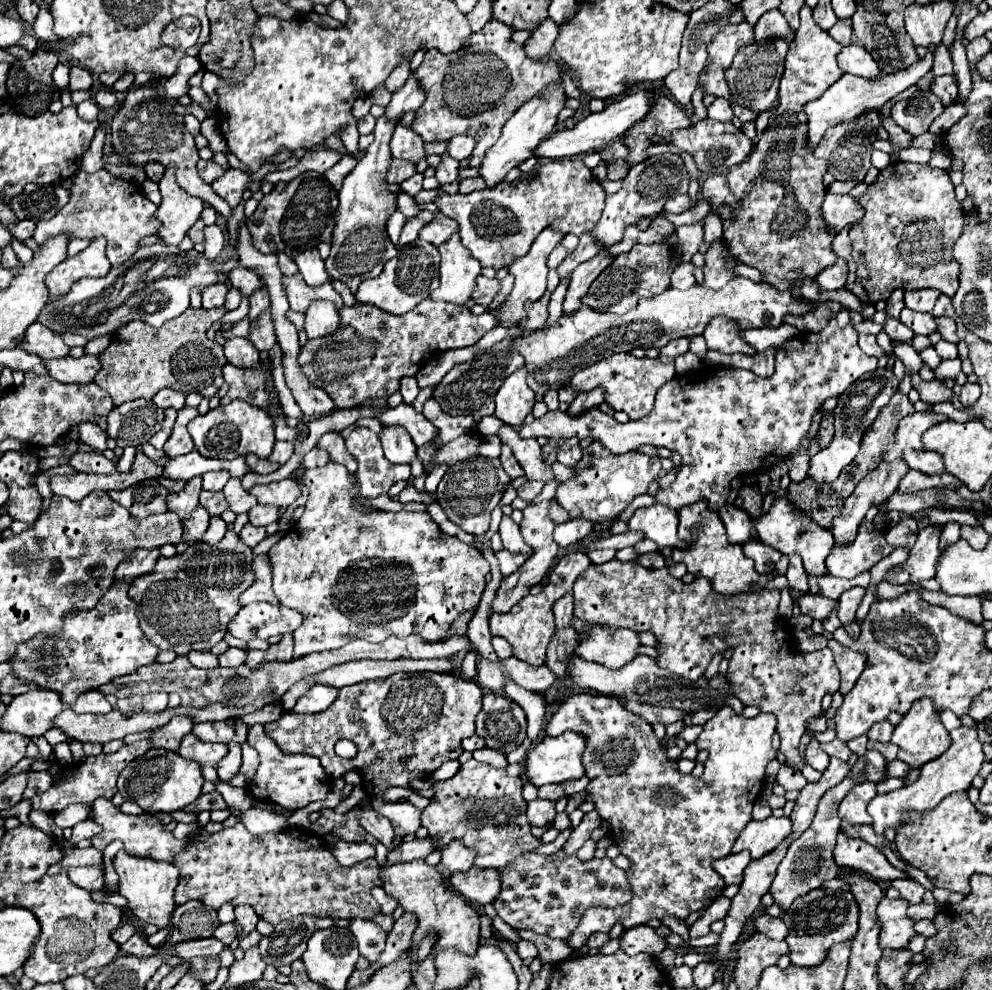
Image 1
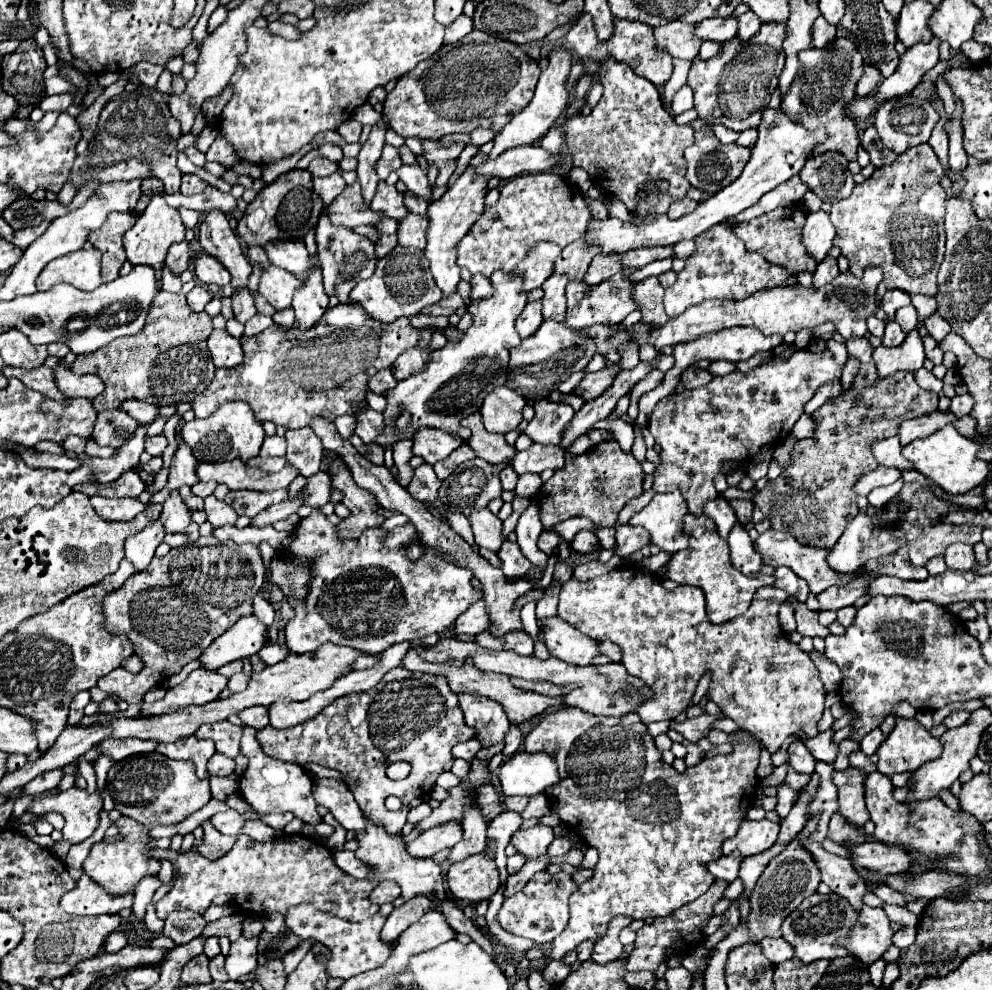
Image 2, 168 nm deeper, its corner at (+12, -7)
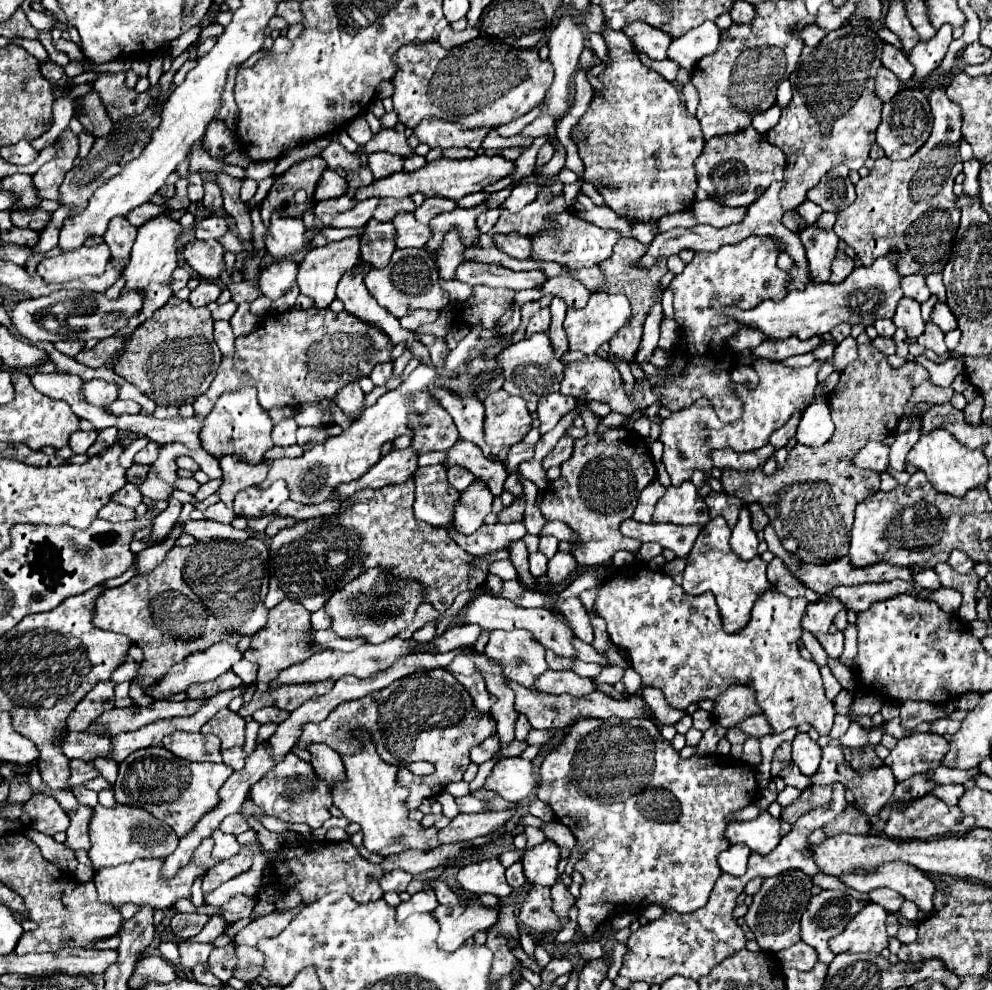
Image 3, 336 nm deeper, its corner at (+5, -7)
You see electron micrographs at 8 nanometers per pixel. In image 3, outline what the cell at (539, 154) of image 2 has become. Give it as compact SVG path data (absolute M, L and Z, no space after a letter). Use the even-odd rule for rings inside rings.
M475 156L469 160L449 160L449 158L439 158L435 162L427 162L423 168L417 172L397 172L393 176L387 176L383 180L375 180L371 186L359 188L355 198L365 200L369 196L381 196L381 198L405 198L415 192L421 192L425 196L445 196L451 200L461 200L467 194L479 192L487 186L497 184L499 180L511 176L515 172L515 162L503 158L503 156Z

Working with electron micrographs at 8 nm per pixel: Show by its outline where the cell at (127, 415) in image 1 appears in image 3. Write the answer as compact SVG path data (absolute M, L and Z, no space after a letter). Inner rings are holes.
M105 428L105 430L99 430L99 436L97 436L95 444L87 450L87 454L89 454L89 456L95 456L95 454L99 454L101 450L111 448L111 446L117 442L117 434L119 434L117 428Z

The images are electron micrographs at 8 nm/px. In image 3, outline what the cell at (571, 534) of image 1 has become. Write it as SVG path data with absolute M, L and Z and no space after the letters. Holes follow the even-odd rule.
M541 536L541 540L539 540L539 550L547 558L551 558L557 552L557 546L559 546L559 540L555 540L555 536Z

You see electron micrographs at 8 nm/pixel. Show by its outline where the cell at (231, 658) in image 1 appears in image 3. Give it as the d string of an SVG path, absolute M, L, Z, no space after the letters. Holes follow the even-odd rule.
M241 660L241 662L237 662L233 668L231 668L245 684L249 684L249 682L253 682L255 680L255 676L257 676L257 666L255 664L251 664L249 660Z

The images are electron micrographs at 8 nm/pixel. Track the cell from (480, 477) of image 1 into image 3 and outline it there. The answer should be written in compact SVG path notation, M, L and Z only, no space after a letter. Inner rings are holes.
M523 442L511 446L509 456L507 456L507 462L505 462L507 472L509 472L509 474L515 472L515 470L519 468L519 464L525 462L525 460L529 460L531 456L533 456L533 446L527 446L527 444L523 444Z

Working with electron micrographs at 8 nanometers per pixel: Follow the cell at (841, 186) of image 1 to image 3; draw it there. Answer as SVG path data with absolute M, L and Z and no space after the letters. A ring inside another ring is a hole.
M805 200L805 202L797 208L797 212L799 212L799 216L801 216L807 224L815 224L817 218L823 214L823 210L821 210L815 202L811 202L811 200Z

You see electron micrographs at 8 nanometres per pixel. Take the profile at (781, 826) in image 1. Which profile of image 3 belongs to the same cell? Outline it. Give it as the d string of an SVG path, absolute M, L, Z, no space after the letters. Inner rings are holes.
M769 812L749 822L731 822L725 830L729 844L745 844L757 854L769 854L781 840L779 820Z

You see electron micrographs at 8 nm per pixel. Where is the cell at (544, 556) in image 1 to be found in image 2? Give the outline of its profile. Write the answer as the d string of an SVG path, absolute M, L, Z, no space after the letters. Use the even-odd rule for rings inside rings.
M476 602L472 608L468 608L468 612L464 612L464 616L460 616L452 628L452 632L456 636L466 634L466 636L476 636L480 632L484 632L488 626L488 614L484 608L484 602Z

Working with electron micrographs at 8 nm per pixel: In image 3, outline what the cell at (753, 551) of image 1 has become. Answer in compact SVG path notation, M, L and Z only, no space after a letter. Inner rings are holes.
M743 508L739 512L739 522L737 522L737 526L733 528L733 534L731 534L731 548L735 550L735 554L739 554L739 558L753 560L755 556L759 556L757 546L759 546L759 540L757 540L755 530L751 528L749 510Z

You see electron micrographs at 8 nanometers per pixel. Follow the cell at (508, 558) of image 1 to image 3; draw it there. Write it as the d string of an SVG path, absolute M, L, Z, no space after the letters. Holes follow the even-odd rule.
M531 552L529 554L529 572L539 578L547 572L547 558L541 552Z

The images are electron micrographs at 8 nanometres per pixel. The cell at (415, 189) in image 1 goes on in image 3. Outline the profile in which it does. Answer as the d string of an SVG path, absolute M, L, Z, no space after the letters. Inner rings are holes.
M429 196L429 198L425 198L423 200L423 204L415 210L415 218L419 220L419 222L429 222L431 218L435 218L437 214L441 214L441 212L447 212L447 210L453 210L457 206L457 202L453 202L453 200L447 200L447 198L443 198L443 196Z

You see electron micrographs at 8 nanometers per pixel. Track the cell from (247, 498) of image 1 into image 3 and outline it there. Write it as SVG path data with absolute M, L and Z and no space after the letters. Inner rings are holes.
M217 502L217 504L213 504L205 510L205 518L207 520L217 520L221 524L231 524L235 520L235 512L231 508L227 508L223 502Z

